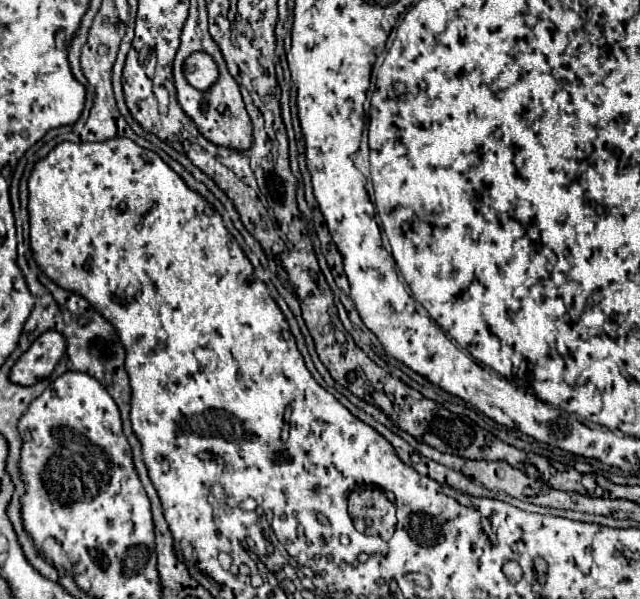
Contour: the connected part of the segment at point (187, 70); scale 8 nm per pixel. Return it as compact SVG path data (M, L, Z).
M203 51L191 53L185 59L183 75L185 75L187 83L193 85L195 89L209 89L209 85L213 85L213 81L217 81L217 77L219 77L213 57L209 57Z

